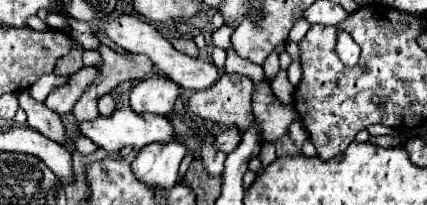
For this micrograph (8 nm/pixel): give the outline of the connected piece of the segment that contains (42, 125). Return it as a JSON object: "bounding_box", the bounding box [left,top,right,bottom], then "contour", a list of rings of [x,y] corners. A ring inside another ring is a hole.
{"bounding_box":[18,91,68,143],"contour":[[[28,91],[18,93],[18,99],[20,99],[20,107],[28,115],[28,125],[32,129],[36,129],[38,133],[42,133],[44,137],[48,137],[56,143],[66,143],[68,141],[64,125],[62,125],[58,113],[44,107],[44,103],[38,103],[36,99],[32,99]]]}

